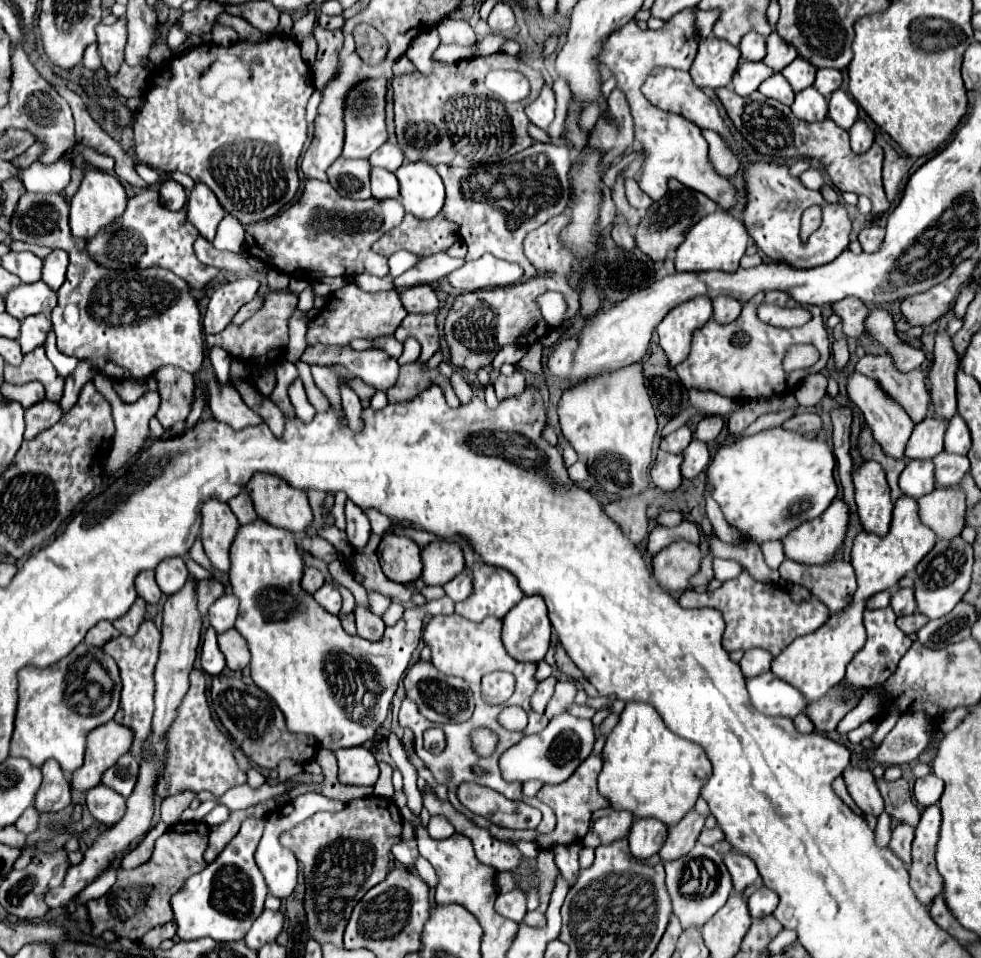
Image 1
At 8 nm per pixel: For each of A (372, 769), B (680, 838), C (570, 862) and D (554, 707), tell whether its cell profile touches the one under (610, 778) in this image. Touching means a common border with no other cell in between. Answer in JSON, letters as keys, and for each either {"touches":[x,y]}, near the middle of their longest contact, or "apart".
{"A":"apart","B":{"touches":[680,820]},"C":"apart","D":"apart"}

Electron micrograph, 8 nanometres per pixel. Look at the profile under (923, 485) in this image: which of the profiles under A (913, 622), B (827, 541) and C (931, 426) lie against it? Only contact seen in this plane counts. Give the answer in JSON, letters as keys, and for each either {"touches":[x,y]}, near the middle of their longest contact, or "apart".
{"A":"apart","B":"apart","C":{"touches":[919,459]}}

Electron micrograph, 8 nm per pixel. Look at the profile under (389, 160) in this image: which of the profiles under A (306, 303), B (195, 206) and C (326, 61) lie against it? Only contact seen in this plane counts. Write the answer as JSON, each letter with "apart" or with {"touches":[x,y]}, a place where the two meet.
{"A":"apart","B":"apart","C":"apart"}

